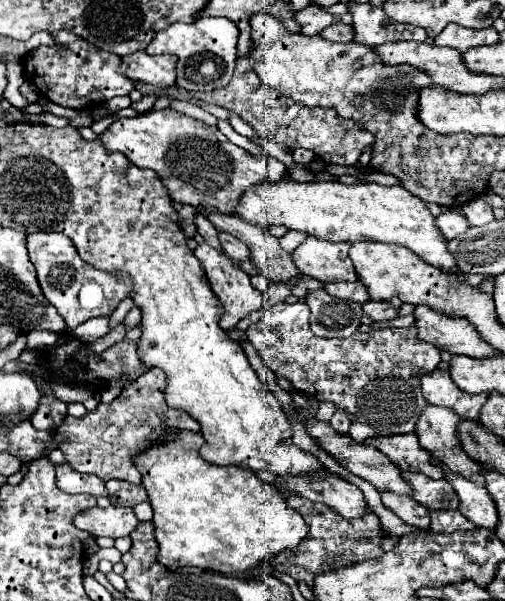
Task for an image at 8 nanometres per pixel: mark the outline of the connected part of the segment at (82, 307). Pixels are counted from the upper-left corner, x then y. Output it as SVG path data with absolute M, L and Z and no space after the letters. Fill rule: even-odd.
M58 232L28 234L28 252L36 268L38 282L40 282L44 296L48 298L52 306L56 306L58 314L64 318L70 330L74 330L76 326L84 324L86 320L94 316L112 314L116 306L120 304L120 300L124 300L134 288L130 276L122 272L104 272L84 262L78 256L72 240Z

